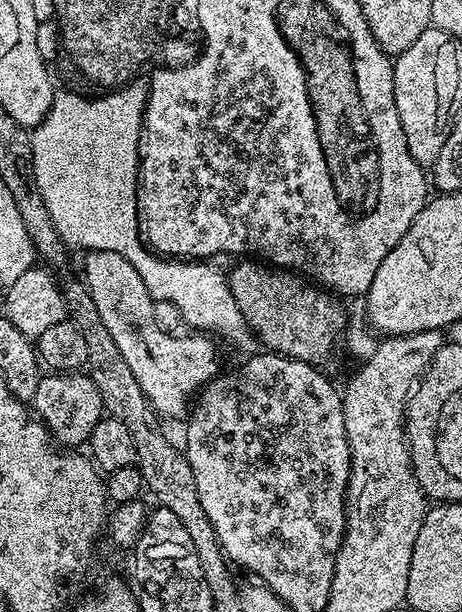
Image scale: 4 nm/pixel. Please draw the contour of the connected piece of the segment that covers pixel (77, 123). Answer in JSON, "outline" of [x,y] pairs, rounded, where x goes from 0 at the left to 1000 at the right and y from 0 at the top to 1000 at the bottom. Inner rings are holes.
{"outline":[[[292,136],[281,149],[264,149],[264,155],[247,155],[247,162],[227,162],[221,168],[177,168],[177,162],[117,162],[95,198],[71,209],[65,222],[78,302],[87,302],[87,322],[95,322],[104,355],[113,355],[113,368],[121,368],[121,381],[130,381],[145,405],[171,404],[171,412],[177,413],[260,413],[260,420],[268,420],[268,426],[277,426],[277,433],[286,433],[286,440],[303,446],[303,459],[312,459],[333,490],[372,492],[372,498],[390,505],[396,529],[405,536],[426,538],[437,544],[474,541],[485,552],[500,554],[526,574],[526,582],[565,580],[571,574],[569,564],[528,525],[528,511],[519,511],[519,498],[511,498],[511,485],[502,485],[498,477],[491,451],[483,444],[478,449],[470,435],[411,436],[355,430],[329,422],[294,387],[288,330],[294,258],[290,221],[299,221],[299,181],[312,172],[312,147],[307,136]]]}

